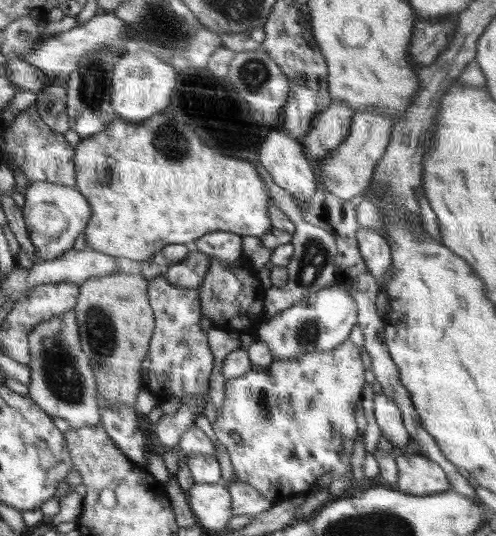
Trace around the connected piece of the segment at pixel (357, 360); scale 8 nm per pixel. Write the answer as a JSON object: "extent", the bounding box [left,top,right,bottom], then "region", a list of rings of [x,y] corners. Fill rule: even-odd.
{"extent":[212,339,367,504],"region":[[[346,339],[332,351],[304,353],[302,357],[292,358],[292,360],[272,360],[272,363],[268,366],[266,371],[252,370],[251,372],[244,374],[244,376],[232,378],[232,380],[225,382],[226,398],[224,398],[222,408],[217,410],[218,416],[216,416],[216,420],[212,422],[214,435],[227,448],[233,466],[232,478],[229,480],[229,483],[222,482],[224,486],[228,488],[230,483],[239,480],[256,489],[264,499],[279,504],[284,501],[291,501],[293,498],[300,497],[300,495],[308,494],[318,484],[320,478],[322,478],[324,474],[332,474],[333,478],[348,476],[351,479],[352,484],[353,478],[350,458],[352,458],[352,452],[354,452],[353,446],[357,439],[355,413],[358,406],[361,405],[362,391],[365,385],[367,385],[367,383],[365,381],[365,369],[361,360],[361,354],[359,348],[350,339]],[[230,432],[238,433],[242,440],[240,440],[240,442],[234,442],[234,440],[230,438]]]}

